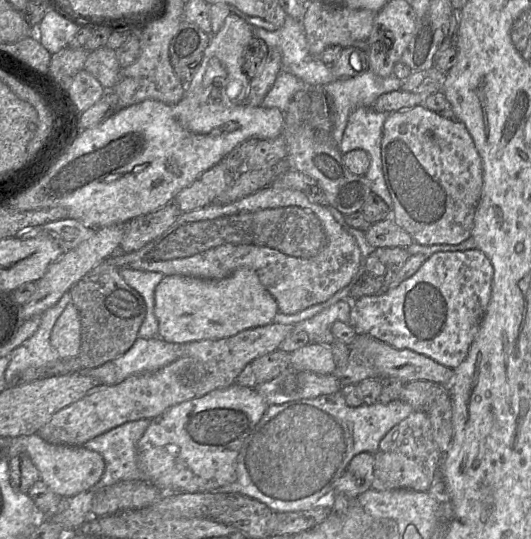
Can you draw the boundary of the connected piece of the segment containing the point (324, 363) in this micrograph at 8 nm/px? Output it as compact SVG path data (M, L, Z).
M309 343L292 352L290 365L318 374L332 374L337 368L332 351L319 343Z

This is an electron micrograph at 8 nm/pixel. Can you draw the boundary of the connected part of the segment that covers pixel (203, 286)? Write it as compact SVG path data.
M245 267L219 280L167 275L155 289L154 313L158 320L158 337L170 343L228 338L246 329L272 324L278 312L276 300L262 285L256 272Z

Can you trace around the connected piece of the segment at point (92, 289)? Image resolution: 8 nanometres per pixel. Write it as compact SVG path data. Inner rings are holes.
M104 260L74 284L69 292L81 320L78 357L83 368L101 366L132 347L146 316L146 304L142 295L123 279L118 267Z

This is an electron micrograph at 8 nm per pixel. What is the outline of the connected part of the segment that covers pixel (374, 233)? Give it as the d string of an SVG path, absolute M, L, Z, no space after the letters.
M391 216L372 224L365 232L365 238L373 248L407 248L414 243L412 237Z

